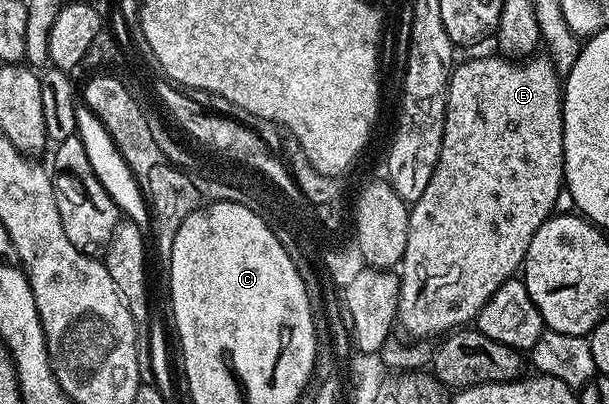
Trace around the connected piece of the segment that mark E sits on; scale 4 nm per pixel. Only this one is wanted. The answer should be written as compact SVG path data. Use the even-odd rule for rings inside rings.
M495 56L496 58L470 58L467 62L460 61L453 67L450 72L449 86L447 88L447 108L444 116L444 132L443 143L440 146L440 156L436 161L435 171L432 172L428 186L424 189L424 194L410 206L410 219L408 220L408 244L404 248L404 256L400 263L399 277L399 304L397 316L397 329L402 329L401 333L410 340L434 340L439 336L445 335L447 332L453 331L455 328L465 327L467 324L473 323L477 319L480 308L484 308L484 304L488 304L488 300L496 292L496 288L500 288L500 284L504 284L510 278L515 277L523 269L526 261L526 253L528 252L528 244L532 244L532 236L536 236L536 228L540 228L540 224L544 224L547 218L555 213L557 204L557 194L564 188L564 132L562 131L562 91L560 85L560 75L556 72L556 68L550 63L549 57L531 56L525 60L511 60L505 56Z

